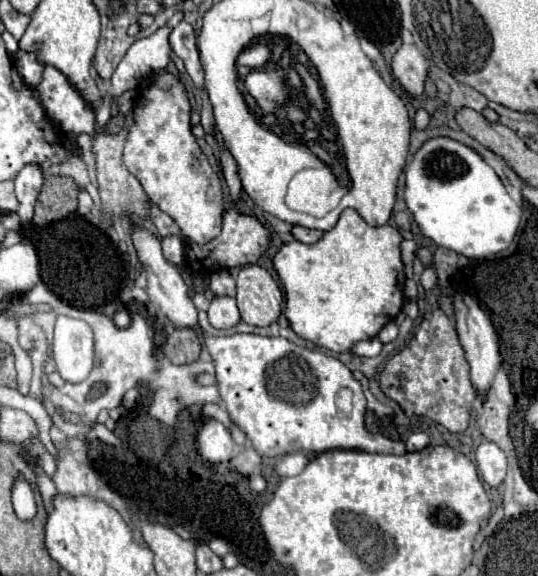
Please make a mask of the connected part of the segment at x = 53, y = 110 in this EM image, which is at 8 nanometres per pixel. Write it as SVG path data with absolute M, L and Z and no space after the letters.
M54 66L44 68L44 80L38 84L38 98L42 100L48 116L58 124L68 136L78 136L80 132L96 134L96 110L84 100L78 88Z

